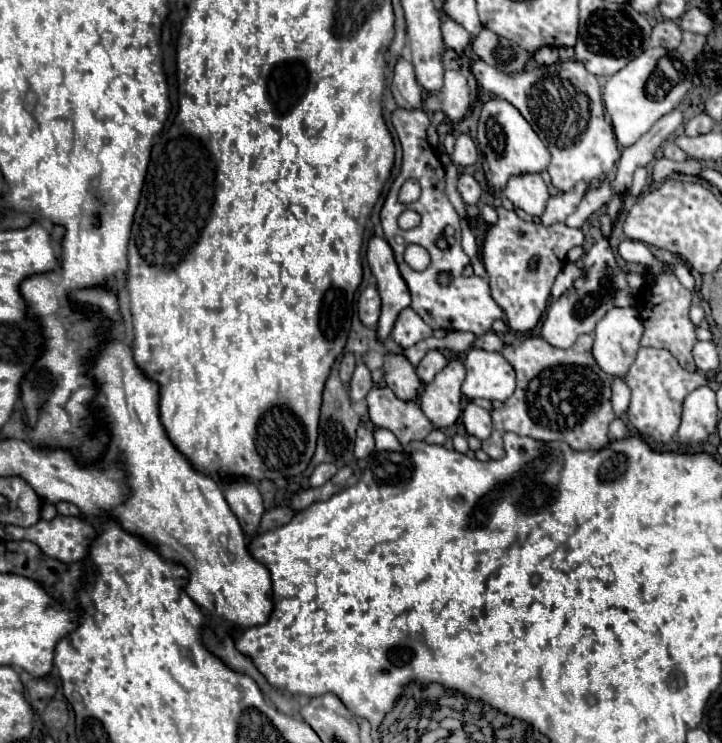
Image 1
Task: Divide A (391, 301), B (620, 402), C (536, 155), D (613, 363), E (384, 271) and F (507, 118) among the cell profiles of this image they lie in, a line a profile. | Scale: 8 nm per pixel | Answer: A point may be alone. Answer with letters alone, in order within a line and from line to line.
A E
B
C F
D

